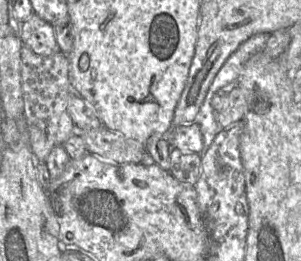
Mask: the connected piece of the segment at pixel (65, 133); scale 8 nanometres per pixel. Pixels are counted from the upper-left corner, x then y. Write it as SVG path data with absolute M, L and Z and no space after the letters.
M23 45L20 74L24 118L29 132L31 150L36 162L46 162L51 150L63 145L75 132L75 125L68 113L68 102L72 95L68 56L61 51L50 56L42 56Z

